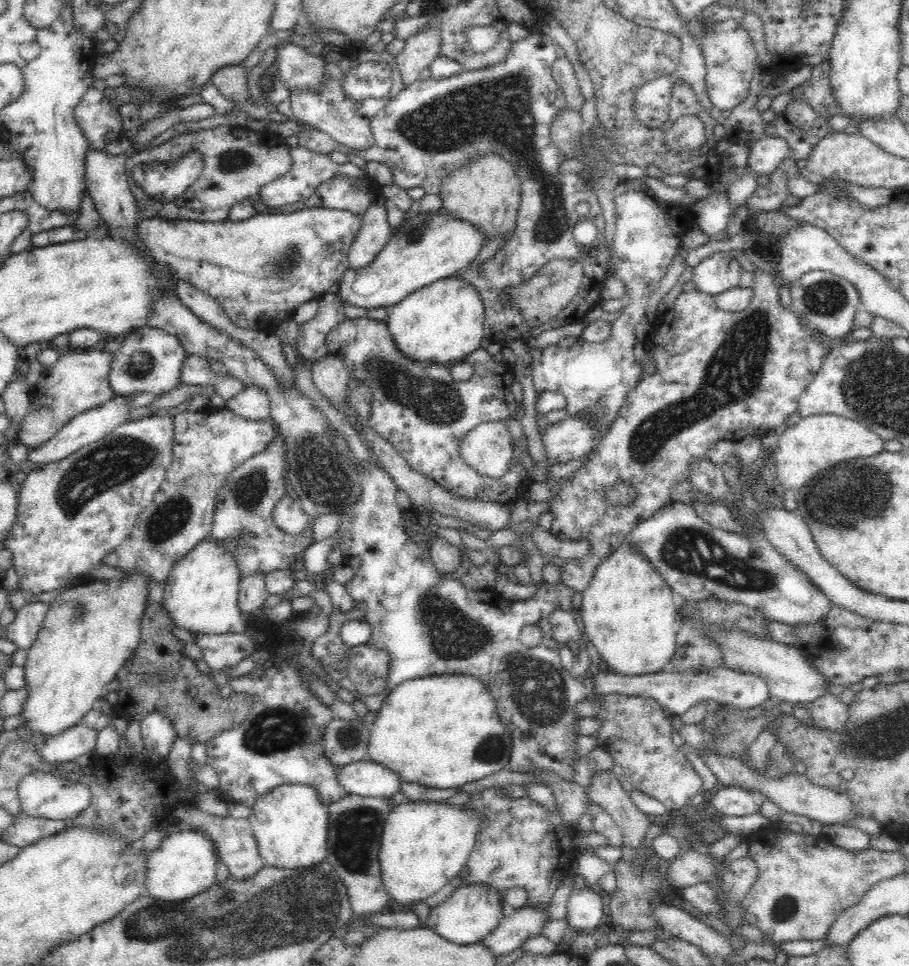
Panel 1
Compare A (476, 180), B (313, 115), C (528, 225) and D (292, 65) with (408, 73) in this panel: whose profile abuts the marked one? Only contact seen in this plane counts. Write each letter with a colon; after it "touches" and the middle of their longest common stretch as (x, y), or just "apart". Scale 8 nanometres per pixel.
A: apart
B: touches (398, 70)
C: touches (411, 83)
D: apart

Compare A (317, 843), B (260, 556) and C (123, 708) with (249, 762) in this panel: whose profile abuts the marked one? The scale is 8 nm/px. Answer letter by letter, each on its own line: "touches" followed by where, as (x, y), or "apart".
A: touches (292, 784)
B: apart
C: touches (243, 720)

